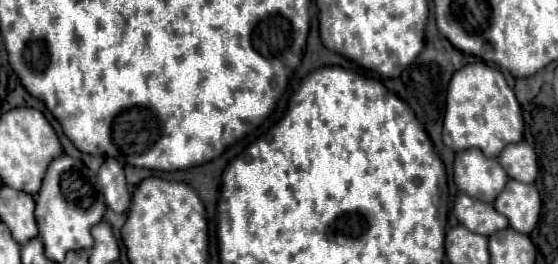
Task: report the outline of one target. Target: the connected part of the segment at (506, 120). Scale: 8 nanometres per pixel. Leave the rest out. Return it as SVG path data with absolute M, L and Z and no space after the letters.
M470 63L452 75L446 95L446 115L442 131L442 139L452 151L474 147L480 149L486 157L498 157L502 153L502 147L522 141L522 135L524 121L520 105L498 69L486 63Z

